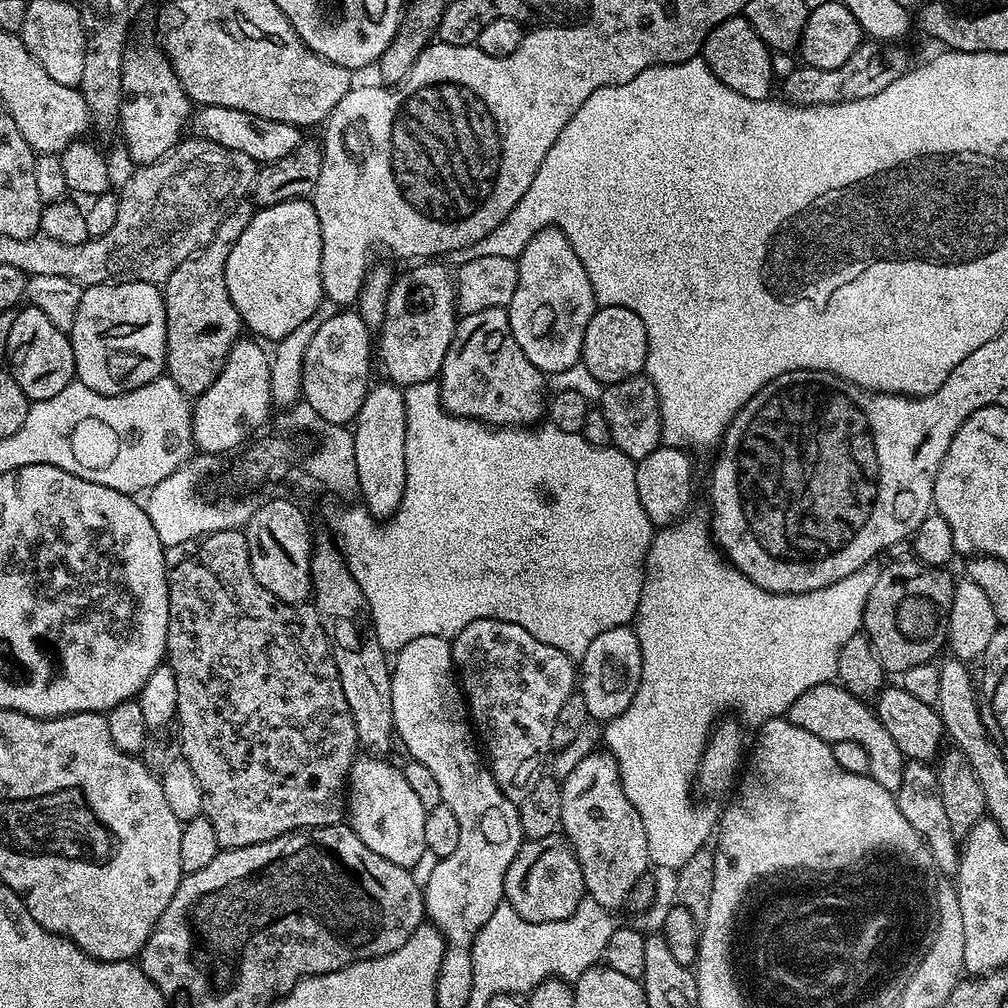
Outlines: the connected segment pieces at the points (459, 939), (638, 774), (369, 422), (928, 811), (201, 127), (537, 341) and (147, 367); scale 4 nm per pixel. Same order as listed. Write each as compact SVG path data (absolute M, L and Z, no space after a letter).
M476 840L458 844L454 854L439 857L423 889L427 919L440 929L446 945L436 979L436 1002L467 1005L472 993L472 944L496 909L492 905L492 876L484 876L484 860L476 860Z
M685 515L677 521L661 527L653 535L652 545L644 563L642 598L638 602L634 621L636 645L639 646L642 654L642 674L638 682L638 690L634 694L630 706L626 706L626 710L622 710L622 714L618 714L612 720L607 721L602 728L603 743L606 745L607 751L615 756L617 764L620 765L620 781L626 790L626 796L630 798L630 802L638 810L638 814L642 818L642 826L646 826L649 861L656 868L670 866L677 870L686 866L686 862L690 862L690 858L694 858L694 854L701 852L707 845L704 844L707 840L709 843L713 839L714 829L718 824L718 812L715 812L714 809L695 808L692 805L692 792L690 789L684 788L684 779L700 772L700 760L704 757L704 747L708 744L708 737L712 735L721 719L719 716L723 712L736 711L746 723L759 726L766 723L767 720L783 717L787 713L788 707L794 702L794 698L798 698L798 694L806 694L806 690L810 690L814 686L835 681L838 670L838 654L842 650L842 646L846 646L848 639L855 632L861 631L864 623L864 607L868 601L868 596L872 593L872 587L878 575L877 565L871 562L846 578L813 592L794 592L791 594L768 592L762 586L750 582L750 578L742 575L727 560L712 539L709 521L707 519L699 520L698 517L692 515Z
M383 382L373 383L369 387L366 398L362 402L362 410L358 410L354 421L354 459L357 462L357 482L359 495L364 495L363 507L377 518L390 518L398 510L402 502L402 494L406 486L406 402L404 388L399 384Z
M908 760L903 772L899 773L900 789L894 795L898 810L906 817L906 822L914 826L914 830L924 839L935 864L935 871L945 877L955 877L960 869L960 848L958 838L950 830L950 822L946 818L946 809L942 807L942 790L936 777L936 768L922 760Z
M206 104L195 109L190 121L190 132L201 140L218 142L232 150L242 150L242 154L250 154L250 158L254 158L260 166L273 164L278 158L290 155L302 143L301 129L294 124L258 118L258 114L217 104Z
M551 227L538 230L534 238L526 242L516 265L518 290L514 290L514 298L510 298L507 307L514 342L522 346L522 354L534 362L536 369L545 374L561 372L581 363L582 338L586 338L586 326L590 326L590 318L598 307L596 289L586 274L586 266L582 266L582 258L578 258L564 231Z
M137 280L85 287L70 339L76 379L98 394L126 394L157 380L165 375L168 358L168 327L161 289Z

